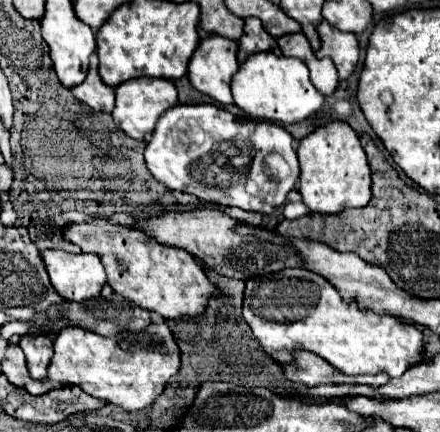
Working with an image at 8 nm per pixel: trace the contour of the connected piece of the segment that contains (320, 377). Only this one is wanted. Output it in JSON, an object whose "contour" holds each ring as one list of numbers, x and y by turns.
{"contour":[[308,351,294,353,294,359,296,363,292,363,290,367,284,367,284,375,286,379,296,381,296,383,306,383,308,387,314,387,320,383,356,383,356,385,366,383,366,385,378,387,388,379,388,375,382,375,382,373,364,375,364,377,342,375,334,371,324,359,316,359,316,355,310,355]]}

